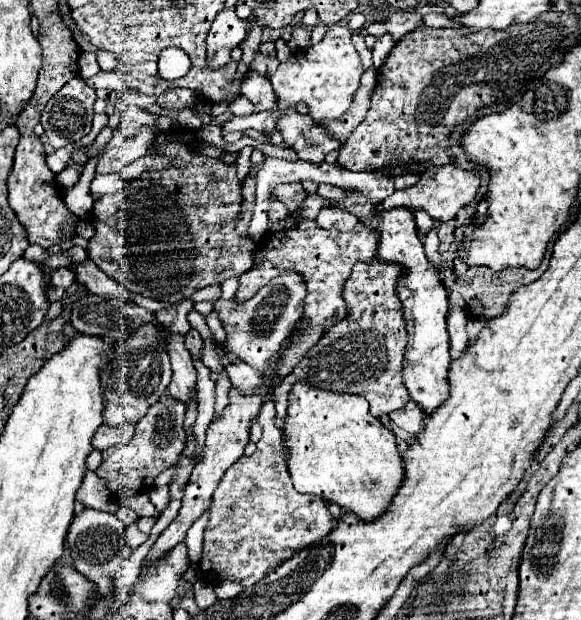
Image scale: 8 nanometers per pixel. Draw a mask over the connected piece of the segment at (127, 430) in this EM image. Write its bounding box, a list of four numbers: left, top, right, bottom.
[92,424,134,450]

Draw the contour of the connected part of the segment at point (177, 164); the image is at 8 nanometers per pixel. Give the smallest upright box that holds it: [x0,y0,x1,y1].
[88,128,256,304]

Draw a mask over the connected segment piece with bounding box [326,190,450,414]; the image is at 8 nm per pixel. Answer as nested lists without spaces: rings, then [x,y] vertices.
[[[344,190],[346,198],[342,200],[326,200],[326,206],[338,206],[348,210],[350,214],[358,216],[360,222],[380,232],[376,256],[386,262],[398,262],[404,266],[404,276],[398,280],[398,298],[404,308],[406,332],[408,332],[408,346],[404,354],[404,384],[410,392],[410,398],[426,412],[432,414],[450,394],[448,386],[448,366],[450,366],[450,340],[446,330],[446,314],[448,314],[448,292],[442,286],[438,272],[426,260],[424,244],[418,238],[418,228],[414,222],[414,214],[406,208],[394,210],[376,210],[376,204],[370,202],[358,190]]]

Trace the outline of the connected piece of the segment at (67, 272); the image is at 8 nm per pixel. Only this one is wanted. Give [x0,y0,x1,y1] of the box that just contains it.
[50,267,76,288]

